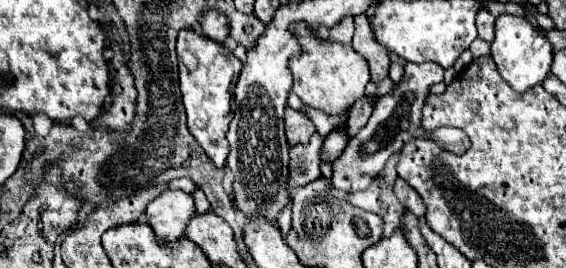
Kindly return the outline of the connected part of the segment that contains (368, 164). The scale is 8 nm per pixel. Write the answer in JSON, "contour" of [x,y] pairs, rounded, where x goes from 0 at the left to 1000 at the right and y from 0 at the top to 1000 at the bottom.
{"contour":[[[717,235],[714,287],[707,310],[696,317],[696,340],[671,362],[657,437],[650,444],[647,474],[636,481],[636,496],[615,526],[608,571],[587,608],[587,690],[594,705],[604,705],[611,720],[643,713],[654,698],[661,660],[678,631],[682,601],[703,571],[724,519],[753,511],[767,519],[767,534],[781,534],[788,563],[802,563],[806,578],[820,578],[823,549],[830,549],[830,519],[823,519],[823,496],[816,481],[795,474],[795,481],[774,481],[774,489],[746,489],[742,474],[742,407],[756,362],[756,332],[767,310],[784,302],[784,257],[770,235]]]}

